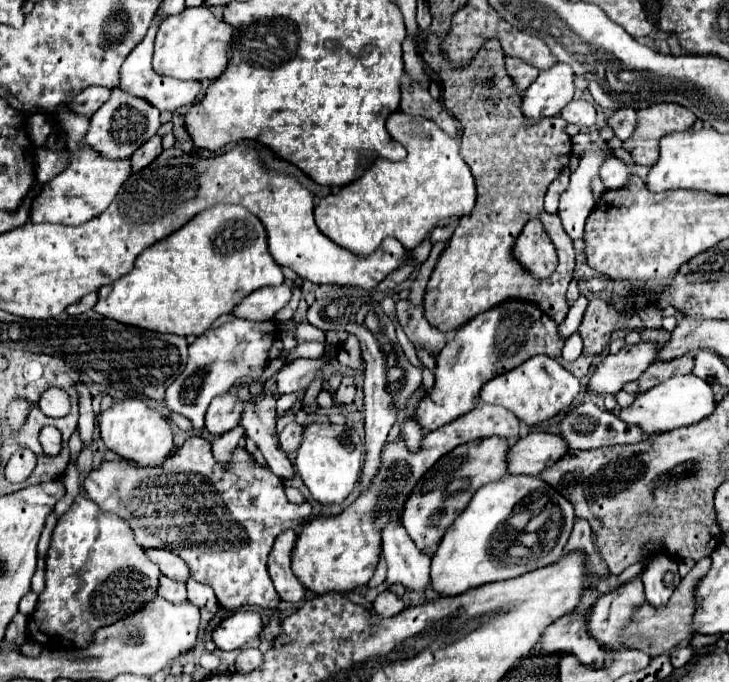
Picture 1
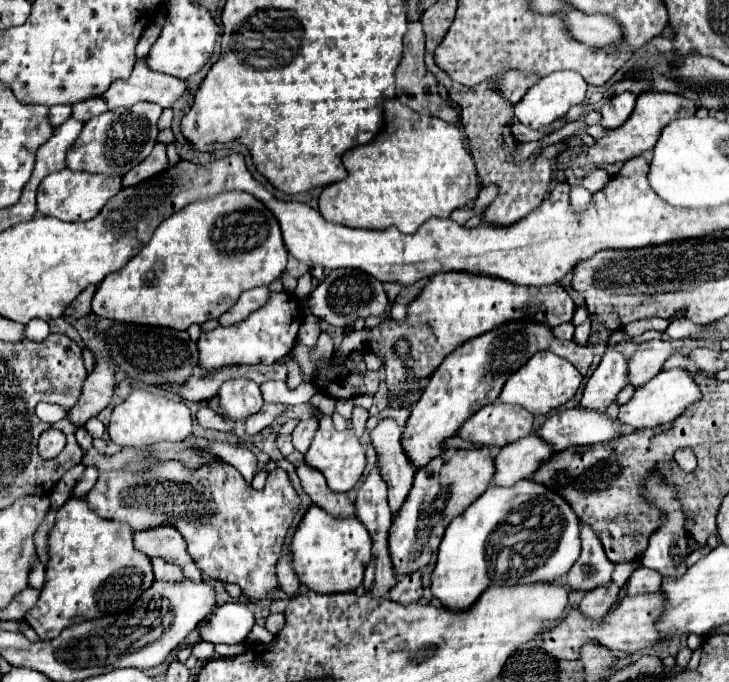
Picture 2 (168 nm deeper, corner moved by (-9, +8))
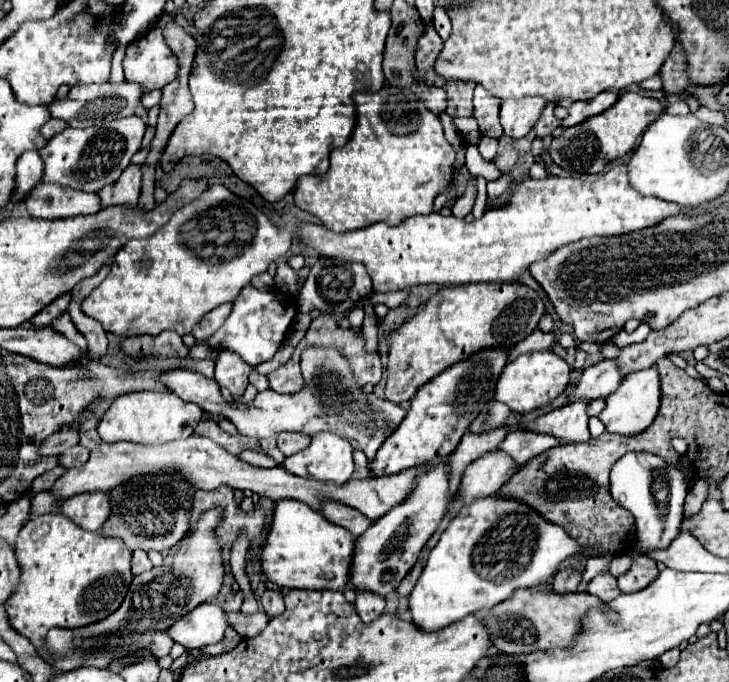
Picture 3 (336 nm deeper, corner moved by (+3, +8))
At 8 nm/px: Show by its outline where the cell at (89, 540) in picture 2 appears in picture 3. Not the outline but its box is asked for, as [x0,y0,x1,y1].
[4,513,132,649]

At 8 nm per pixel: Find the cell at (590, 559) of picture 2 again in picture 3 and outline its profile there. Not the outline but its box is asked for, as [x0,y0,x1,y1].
[552,567,582,593]

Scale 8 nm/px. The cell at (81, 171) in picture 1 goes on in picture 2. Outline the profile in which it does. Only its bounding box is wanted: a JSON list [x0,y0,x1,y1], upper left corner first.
[38,171,122,221]

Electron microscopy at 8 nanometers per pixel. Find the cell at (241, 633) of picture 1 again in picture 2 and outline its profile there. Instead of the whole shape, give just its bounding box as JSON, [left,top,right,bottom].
[198,603,254,643]

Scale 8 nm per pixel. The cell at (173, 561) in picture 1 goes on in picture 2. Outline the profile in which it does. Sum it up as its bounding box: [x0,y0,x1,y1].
[134,525,192,565]

